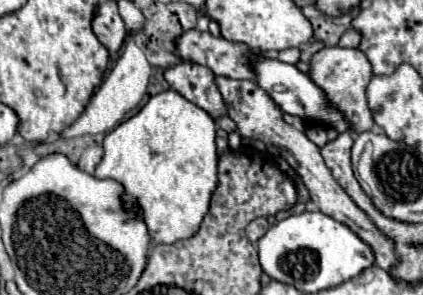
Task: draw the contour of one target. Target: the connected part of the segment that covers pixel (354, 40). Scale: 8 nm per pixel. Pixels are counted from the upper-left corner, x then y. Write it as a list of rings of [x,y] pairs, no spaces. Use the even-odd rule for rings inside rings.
[[[346,31],[338,43],[338,47],[348,47],[348,49],[356,49],[358,45],[360,45],[360,35],[356,35],[356,31]]]

